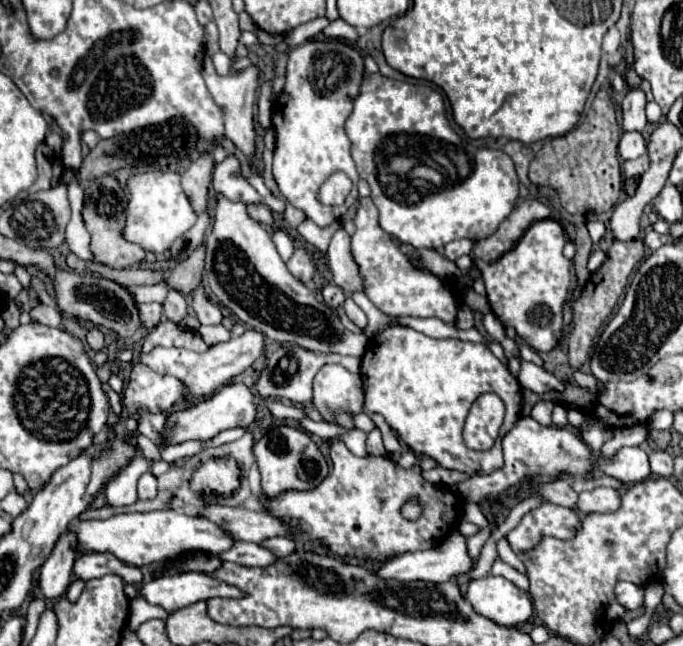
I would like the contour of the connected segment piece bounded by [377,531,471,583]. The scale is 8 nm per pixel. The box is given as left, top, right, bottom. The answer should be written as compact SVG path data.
M455 531L451 533L445 541L443 547L433 547L427 551L409 551L409 553L401 553L395 557L389 557L379 569L377 569L377 577L381 579L395 579L395 581L427 581L427 583L443 583L447 579L451 579L453 575L461 575L467 573L471 569L471 559L467 555L467 545L465 545L465 537Z

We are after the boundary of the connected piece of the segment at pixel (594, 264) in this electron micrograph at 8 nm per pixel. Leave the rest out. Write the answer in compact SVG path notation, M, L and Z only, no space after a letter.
M599 247L591 253L591 257L589 257L589 263L587 263L587 269L589 269L589 273L593 273L593 271L597 271L601 265L603 265L603 261L605 261L605 251L601 251Z

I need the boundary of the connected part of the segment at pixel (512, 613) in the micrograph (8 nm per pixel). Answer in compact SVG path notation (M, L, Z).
M495 575L471 579L465 597L479 615L505 627L525 623L533 613L529 593Z

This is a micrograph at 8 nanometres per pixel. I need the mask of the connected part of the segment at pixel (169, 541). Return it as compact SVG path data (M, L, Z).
M173 509L149 513L125 513L105 521L75 521L69 531L79 531L79 551L107 551L123 563L143 567L149 563L169 563L183 555L205 553L219 555L233 547L235 539L217 523L201 515L185 515Z

